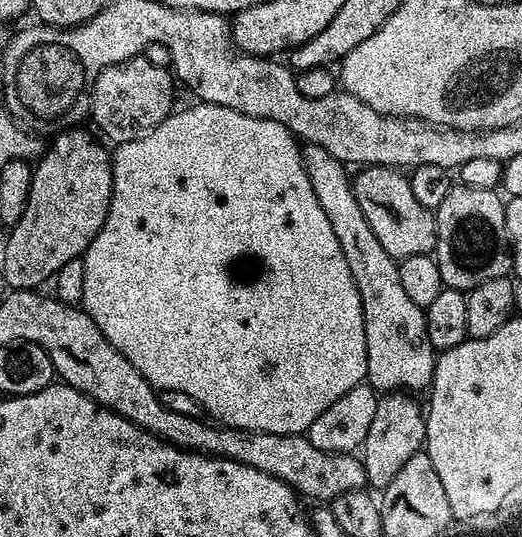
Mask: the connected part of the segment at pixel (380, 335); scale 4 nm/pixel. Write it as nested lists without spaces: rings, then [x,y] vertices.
[[[304,144],[302,153],[314,195],[334,228],[335,237],[342,246],[342,253],[350,266],[350,274],[362,298],[366,330],[367,383],[380,394],[401,390],[408,394],[420,394],[423,388],[425,391],[432,383],[438,355],[427,337],[425,309],[418,307],[406,295],[406,289],[398,278],[400,265],[396,257],[386,254],[382,242],[378,242],[374,230],[370,230],[370,222],[366,222],[366,214],[362,214],[358,198],[354,198],[353,177],[346,165],[317,144]]]

